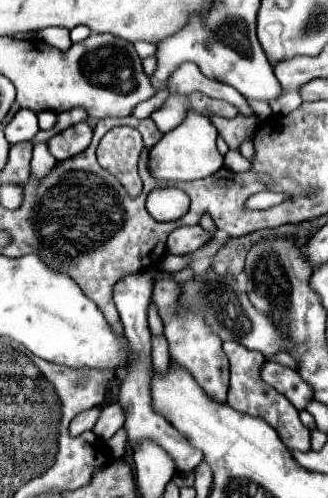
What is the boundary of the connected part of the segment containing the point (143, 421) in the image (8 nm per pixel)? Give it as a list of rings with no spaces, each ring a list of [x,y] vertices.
[[[153,269],[131,273],[127,277],[121,277],[113,289],[113,301],[115,301],[119,317],[123,321],[125,341],[127,341],[129,353],[131,353],[129,369],[127,369],[127,375],[125,375],[125,379],[121,383],[121,391],[119,391],[119,403],[125,407],[125,413],[127,413],[125,429],[129,435],[129,445],[133,447],[141,439],[153,439],[175,459],[177,471],[187,471],[187,469],[195,469],[201,463],[203,453],[199,453],[199,449],[193,449],[193,445],[187,441],[187,437],[181,437],[181,433],[167,419],[163,419],[163,415],[155,413],[155,409],[151,405],[149,387],[151,387],[153,367],[151,367],[151,331],[147,325],[147,309],[151,303],[153,279],[155,279]]]

